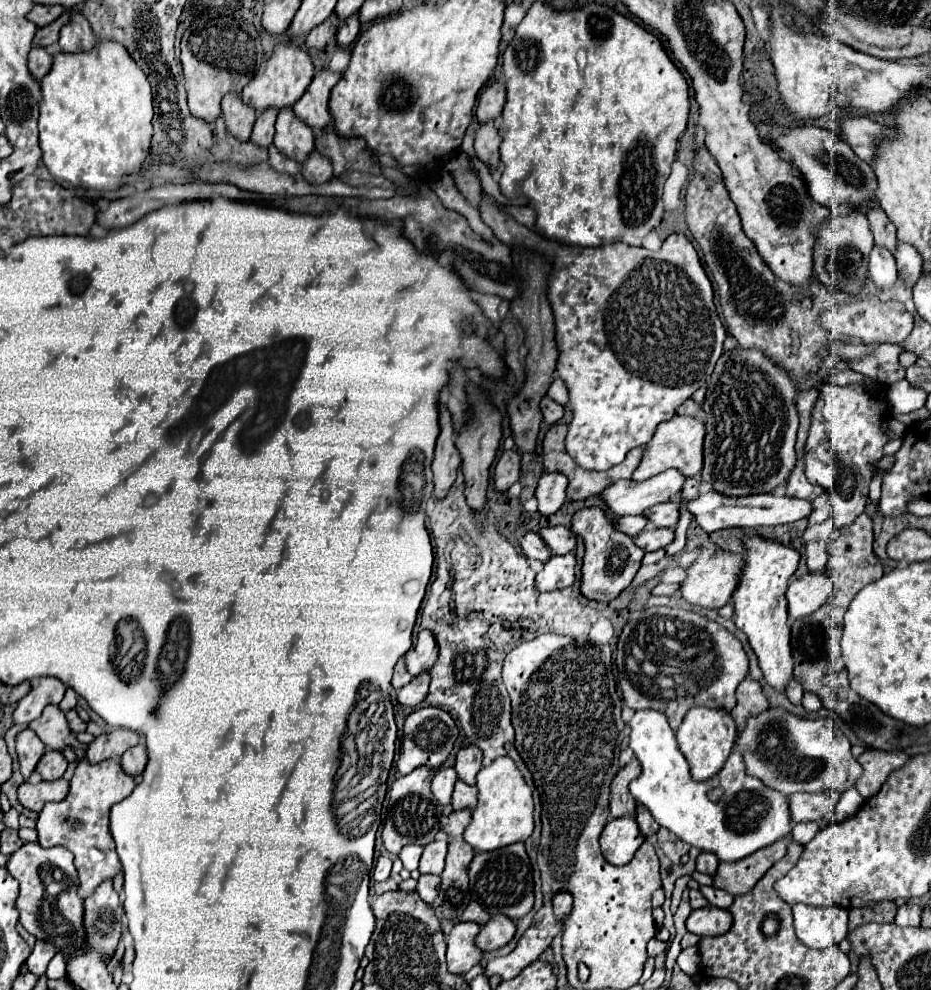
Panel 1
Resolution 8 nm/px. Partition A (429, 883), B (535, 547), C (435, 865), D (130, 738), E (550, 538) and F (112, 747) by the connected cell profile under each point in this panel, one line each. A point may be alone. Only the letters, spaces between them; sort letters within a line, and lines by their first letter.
A
B
C
D F
E

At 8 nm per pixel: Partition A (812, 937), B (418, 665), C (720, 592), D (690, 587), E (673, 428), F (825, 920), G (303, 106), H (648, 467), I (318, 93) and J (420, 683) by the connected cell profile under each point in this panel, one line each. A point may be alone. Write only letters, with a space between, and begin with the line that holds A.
A F
B
C D
E H
G I
J

